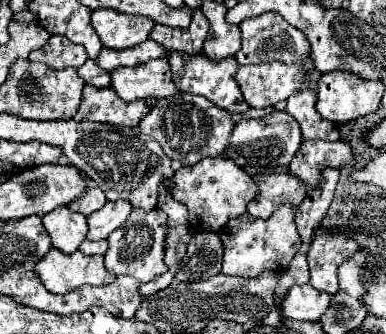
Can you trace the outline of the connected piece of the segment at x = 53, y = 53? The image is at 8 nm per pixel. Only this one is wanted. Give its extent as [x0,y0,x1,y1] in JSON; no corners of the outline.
[28,35,88,69]

